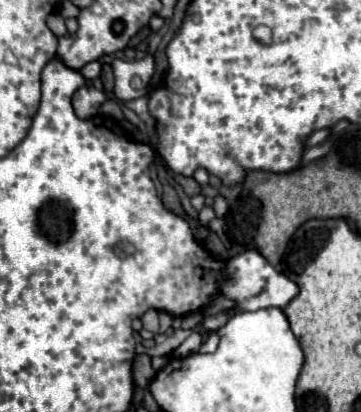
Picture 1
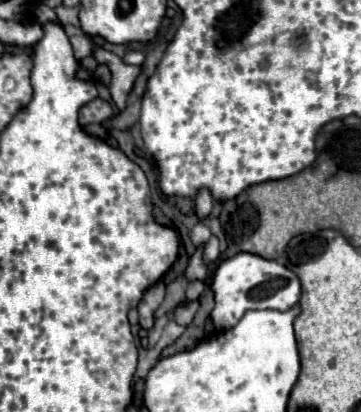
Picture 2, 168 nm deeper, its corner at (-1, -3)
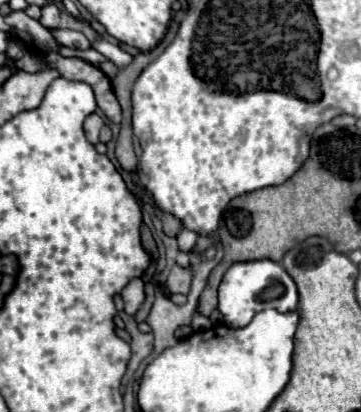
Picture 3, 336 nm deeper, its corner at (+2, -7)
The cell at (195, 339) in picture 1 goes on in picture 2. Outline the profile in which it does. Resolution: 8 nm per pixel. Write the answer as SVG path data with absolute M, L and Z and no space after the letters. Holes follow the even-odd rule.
M240 252L234 258L224 260L214 272L208 286L212 288L216 300L216 306L212 310L212 324L218 332L234 328L248 310L254 308L288 310L300 300L300 280L294 272L290 272L276 260L266 260L248 252Z

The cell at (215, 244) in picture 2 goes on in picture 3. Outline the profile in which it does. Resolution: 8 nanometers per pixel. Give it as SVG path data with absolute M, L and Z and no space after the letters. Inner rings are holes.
M173 266L167 276L167 288L171 294L187 294L191 284L191 270L183 270L179 266Z

